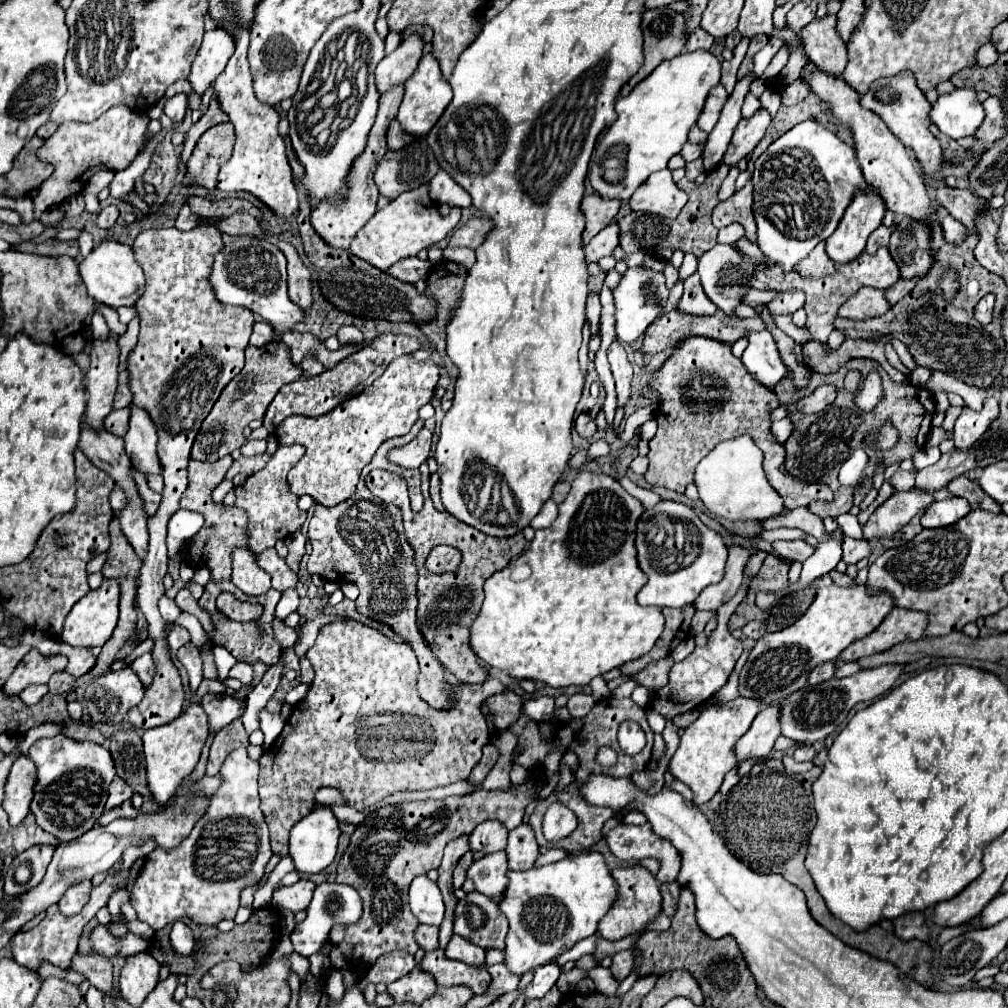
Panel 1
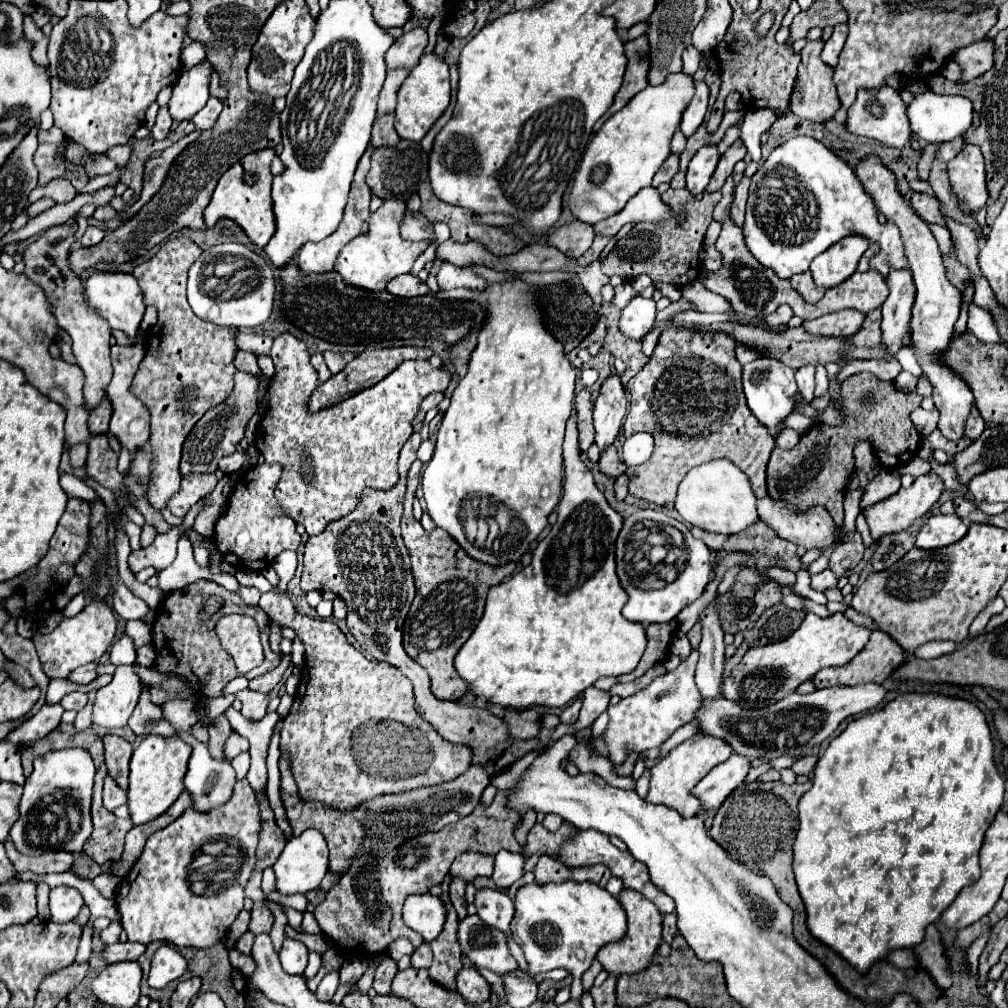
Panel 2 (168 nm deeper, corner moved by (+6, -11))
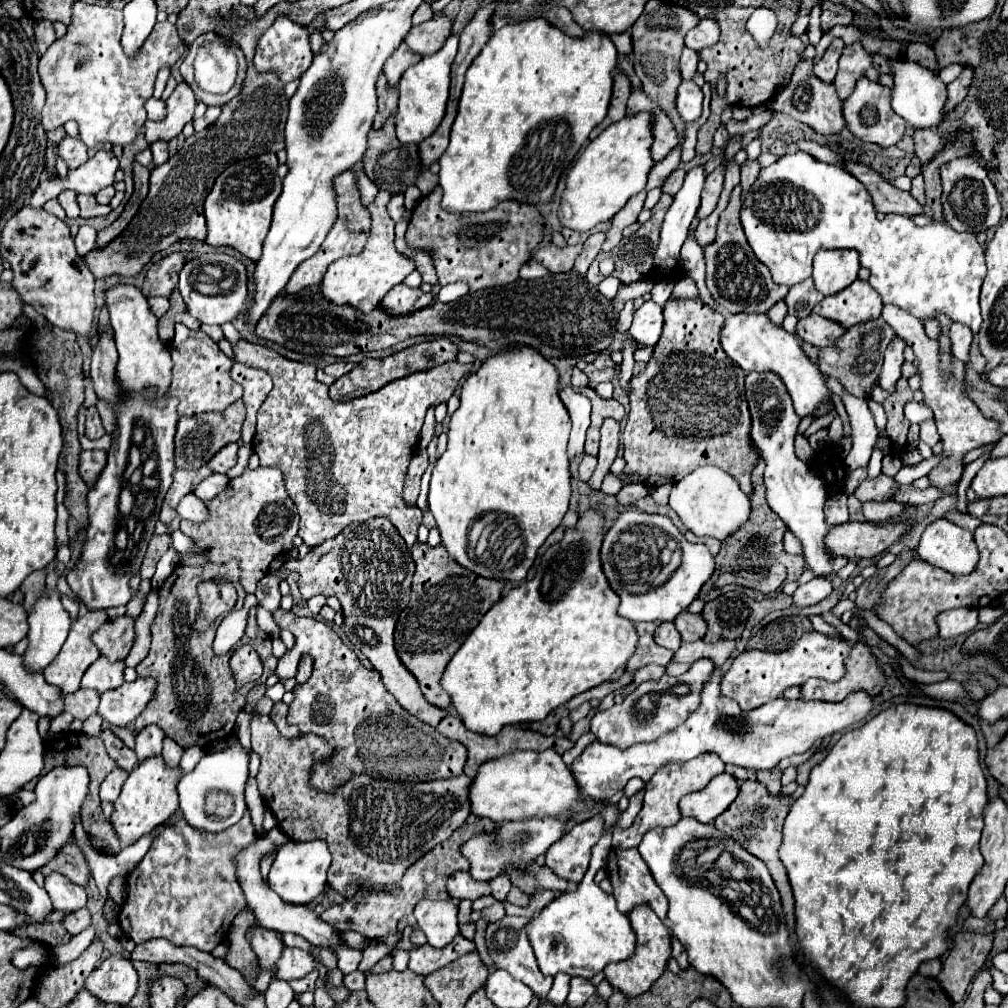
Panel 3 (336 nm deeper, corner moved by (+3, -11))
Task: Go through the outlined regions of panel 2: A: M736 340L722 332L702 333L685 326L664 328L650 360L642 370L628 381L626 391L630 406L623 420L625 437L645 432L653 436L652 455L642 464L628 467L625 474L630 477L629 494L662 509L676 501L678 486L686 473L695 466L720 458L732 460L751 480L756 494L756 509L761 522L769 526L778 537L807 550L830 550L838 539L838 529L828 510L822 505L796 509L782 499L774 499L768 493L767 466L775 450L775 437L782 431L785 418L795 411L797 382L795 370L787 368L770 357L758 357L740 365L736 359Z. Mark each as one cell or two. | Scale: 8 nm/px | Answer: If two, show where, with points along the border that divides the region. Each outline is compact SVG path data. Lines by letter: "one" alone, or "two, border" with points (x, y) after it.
A: two, border (743, 365), (741, 384), (747, 407), (774, 437)

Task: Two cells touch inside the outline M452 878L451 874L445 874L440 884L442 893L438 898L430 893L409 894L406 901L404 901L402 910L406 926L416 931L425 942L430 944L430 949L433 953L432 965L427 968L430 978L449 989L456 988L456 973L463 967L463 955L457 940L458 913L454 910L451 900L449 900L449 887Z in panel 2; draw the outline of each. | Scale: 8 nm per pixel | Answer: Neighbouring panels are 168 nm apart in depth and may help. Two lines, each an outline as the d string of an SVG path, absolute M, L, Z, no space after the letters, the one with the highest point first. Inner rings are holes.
M445 874L444 879L441 880L442 893L439 898L446 909L446 920L440 935L429 943L433 953L433 962L430 968L427 968L432 980L449 989L456 988L456 973L463 967L463 955L457 940L458 913L449 900L449 887L452 878L451 874Z
M409 894L403 904L403 920L406 926L430 943L442 932L446 909L440 898L432 894Z

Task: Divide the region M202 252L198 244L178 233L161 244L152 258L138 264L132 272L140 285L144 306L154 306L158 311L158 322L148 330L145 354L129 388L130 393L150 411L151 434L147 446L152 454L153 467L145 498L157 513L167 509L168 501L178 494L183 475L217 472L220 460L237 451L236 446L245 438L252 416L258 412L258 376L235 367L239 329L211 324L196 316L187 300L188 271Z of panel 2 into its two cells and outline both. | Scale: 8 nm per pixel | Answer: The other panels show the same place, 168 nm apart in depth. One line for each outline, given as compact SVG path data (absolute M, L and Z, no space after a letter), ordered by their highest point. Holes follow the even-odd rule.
M178 233L175 238L171 237L161 244L152 258L138 264L132 272L140 285L144 306L154 306L158 311L158 322L148 330L145 354L129 388L130 393L150 411L151 434L147 446L152 454L153 467L150 471L145 498L157 513L167 509L168 501L180 490L183 477L180 473L180 462L184 441L188 439L198 420L210 408L224 402L235 386L234 376L237 372L235 357L238 351L236 334L239 329L234 326L211 324L208 320L196 316L187 300L188 271L200 258L202 252L198 244Z
M237 370L234 376L235 386L224 402L210 408L190 432L184 441L180 462L180 473L183 475L207 475L215 473L222 458L234 454L236 446L245 438L247 426L252 416L258 412L258 376Z

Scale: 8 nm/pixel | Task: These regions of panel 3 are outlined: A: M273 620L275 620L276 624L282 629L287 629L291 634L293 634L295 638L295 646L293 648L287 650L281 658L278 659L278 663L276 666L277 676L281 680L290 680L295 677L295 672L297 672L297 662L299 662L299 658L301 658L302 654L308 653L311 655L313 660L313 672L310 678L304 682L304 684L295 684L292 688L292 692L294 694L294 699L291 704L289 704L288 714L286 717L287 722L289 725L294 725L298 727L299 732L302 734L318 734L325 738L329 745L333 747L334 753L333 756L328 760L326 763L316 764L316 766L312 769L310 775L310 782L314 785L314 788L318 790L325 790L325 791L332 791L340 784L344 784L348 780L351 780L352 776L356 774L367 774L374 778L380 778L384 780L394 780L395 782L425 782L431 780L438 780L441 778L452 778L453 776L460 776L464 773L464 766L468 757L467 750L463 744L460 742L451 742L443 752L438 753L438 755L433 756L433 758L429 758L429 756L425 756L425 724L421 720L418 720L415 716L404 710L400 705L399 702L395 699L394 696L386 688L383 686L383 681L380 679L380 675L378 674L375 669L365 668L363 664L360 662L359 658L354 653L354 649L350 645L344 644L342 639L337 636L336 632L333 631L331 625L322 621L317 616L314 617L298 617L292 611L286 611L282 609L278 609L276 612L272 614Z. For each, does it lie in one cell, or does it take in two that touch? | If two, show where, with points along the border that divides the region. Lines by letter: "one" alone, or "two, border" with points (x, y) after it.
A: one

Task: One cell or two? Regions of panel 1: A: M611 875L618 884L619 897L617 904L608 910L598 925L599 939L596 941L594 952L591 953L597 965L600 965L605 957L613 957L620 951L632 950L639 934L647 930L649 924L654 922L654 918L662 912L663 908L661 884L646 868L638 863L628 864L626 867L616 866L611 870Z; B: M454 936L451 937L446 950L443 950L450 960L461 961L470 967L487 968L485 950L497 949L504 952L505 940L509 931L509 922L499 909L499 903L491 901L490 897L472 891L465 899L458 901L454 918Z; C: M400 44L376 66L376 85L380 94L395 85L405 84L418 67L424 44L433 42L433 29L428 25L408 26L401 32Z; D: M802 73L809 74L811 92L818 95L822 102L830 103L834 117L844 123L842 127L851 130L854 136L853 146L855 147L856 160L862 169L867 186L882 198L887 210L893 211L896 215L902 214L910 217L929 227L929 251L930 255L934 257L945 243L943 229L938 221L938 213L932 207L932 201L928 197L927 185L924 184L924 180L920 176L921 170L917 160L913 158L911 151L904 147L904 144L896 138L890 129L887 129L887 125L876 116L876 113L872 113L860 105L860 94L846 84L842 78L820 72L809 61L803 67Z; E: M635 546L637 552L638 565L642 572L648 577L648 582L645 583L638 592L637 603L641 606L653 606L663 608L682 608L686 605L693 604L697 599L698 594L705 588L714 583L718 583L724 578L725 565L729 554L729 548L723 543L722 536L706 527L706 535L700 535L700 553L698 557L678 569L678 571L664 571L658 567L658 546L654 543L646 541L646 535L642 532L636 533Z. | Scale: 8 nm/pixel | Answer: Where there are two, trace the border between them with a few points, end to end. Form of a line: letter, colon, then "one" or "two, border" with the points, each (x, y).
A: two, border (638, 934), (630, 934), (618, 940), (608, 940), (601, 935), (599, 936)
B: two, border (455, 934), (477, 944), (484, 950)
C: two, border (401, 39), (415, 32), (424, 43)
D: one
E: one

